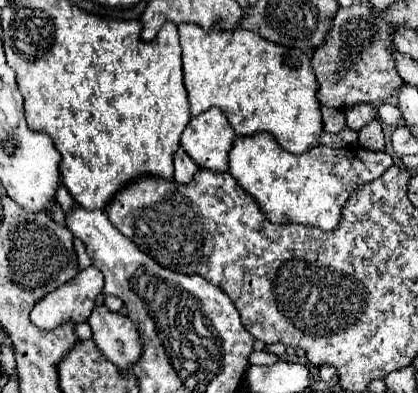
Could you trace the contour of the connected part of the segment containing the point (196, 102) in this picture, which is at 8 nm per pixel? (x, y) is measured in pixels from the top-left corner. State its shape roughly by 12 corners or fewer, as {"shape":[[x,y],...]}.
{"shape":[[178,24],[192,118],[302,154],[322,134],[308,56]]}

